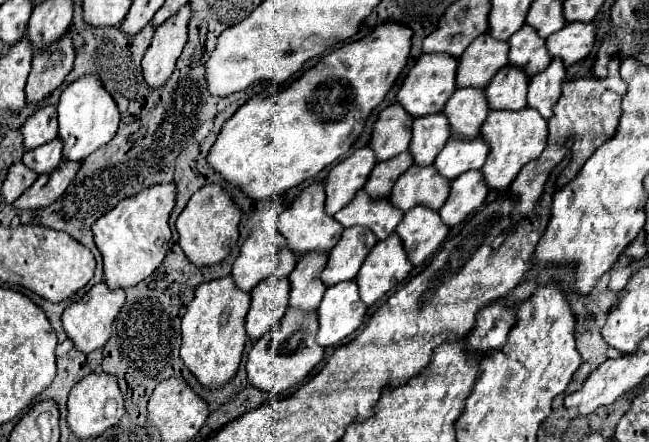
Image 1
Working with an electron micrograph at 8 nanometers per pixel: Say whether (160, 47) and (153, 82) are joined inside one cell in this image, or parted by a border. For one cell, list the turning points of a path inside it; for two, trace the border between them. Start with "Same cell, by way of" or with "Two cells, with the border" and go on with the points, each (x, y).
Same cell, by way of (152, 78)

